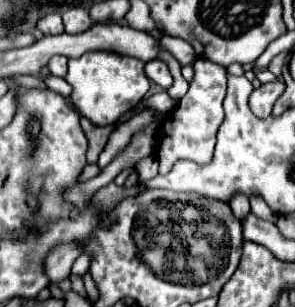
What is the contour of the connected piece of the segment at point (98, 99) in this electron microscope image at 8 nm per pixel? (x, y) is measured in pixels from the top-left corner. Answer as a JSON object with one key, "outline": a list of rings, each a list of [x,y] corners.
{"outline":[[[93,51],[85,53],[79,59],[69,59],[69,71],[65,75],[65,81],[73,87],[69,99],[77,107],[77,111],[93,125],[113,125],[121,115],[131,111],[149,91],[149,79],[143,67],[145,63],[141,59],[117,55],[111,51]]]}

